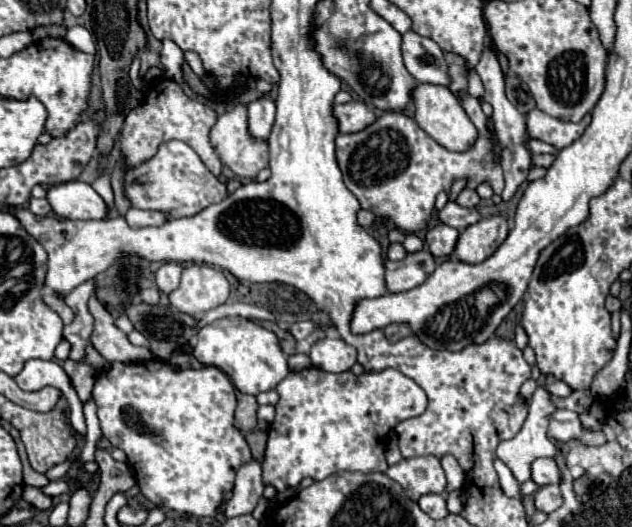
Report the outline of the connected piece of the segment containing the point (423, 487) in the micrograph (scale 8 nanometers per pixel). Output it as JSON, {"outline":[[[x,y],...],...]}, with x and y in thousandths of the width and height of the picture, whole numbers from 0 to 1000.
{"outline":[[[685,865],[634,873],[616,884],[609,899],[625,911],[650,949],[663,949],[669,937],[698,937],[707,918],[698,877]]]}

